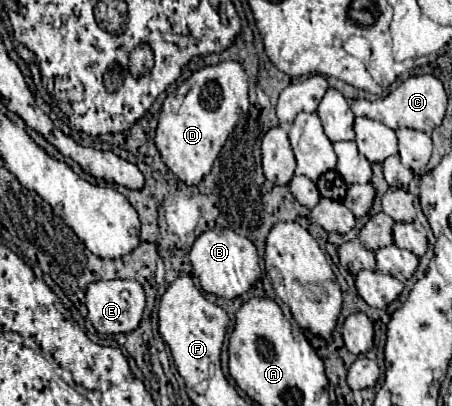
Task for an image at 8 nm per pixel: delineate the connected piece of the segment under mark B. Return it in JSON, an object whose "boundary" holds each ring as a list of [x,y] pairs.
{"boundary":[[[206,230],[200,234],[190,250],[190,262],[196,276],[200,278],[202,290],[228,300],[234,300],[248,292],[262,274],[256,246],[232,230]]]}

